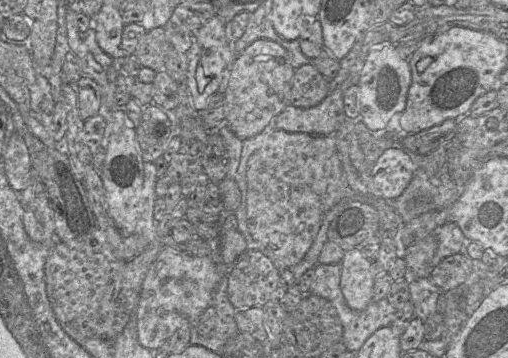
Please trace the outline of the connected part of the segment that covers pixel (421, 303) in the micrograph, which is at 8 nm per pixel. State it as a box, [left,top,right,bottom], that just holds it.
[409,277,441,322]

